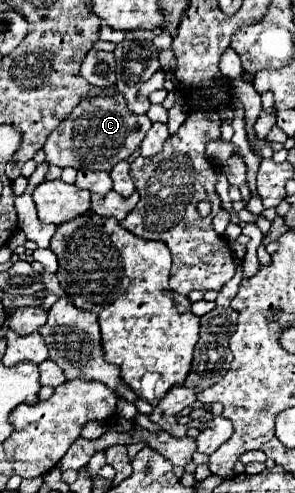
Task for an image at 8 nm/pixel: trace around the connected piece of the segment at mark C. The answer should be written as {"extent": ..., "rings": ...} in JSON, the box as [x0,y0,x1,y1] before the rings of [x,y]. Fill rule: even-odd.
{"extent":[43,93,151,171],"rings":[[[121,93],[113,97],[87,97],[55,127],[55,131],[47,137],[43,151],[49,165],[111,171],[113,165],[127,159],[139,147],[149,127],[151,121],[147,115],[131,115],[127,111]]]}

